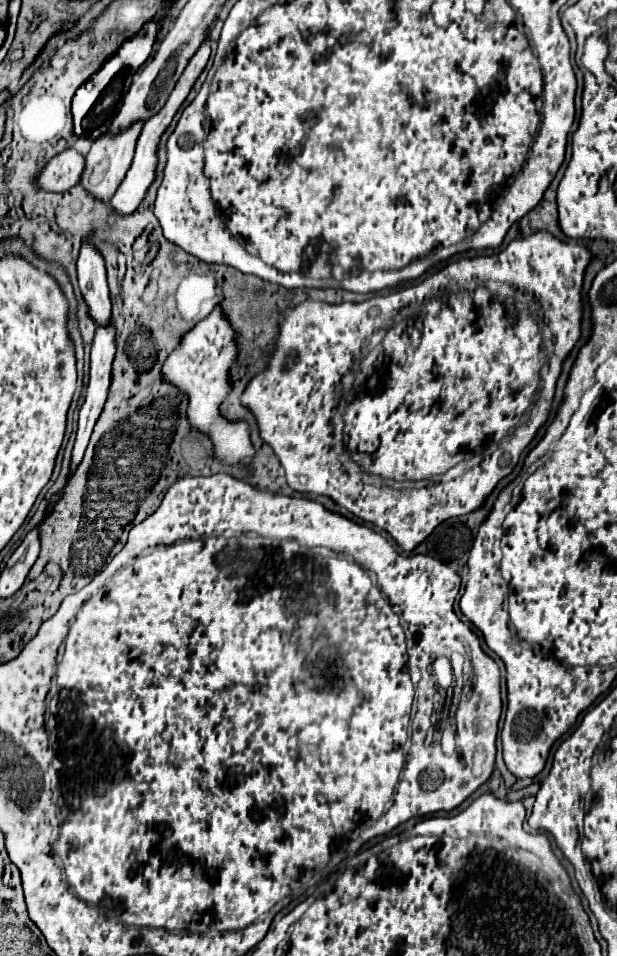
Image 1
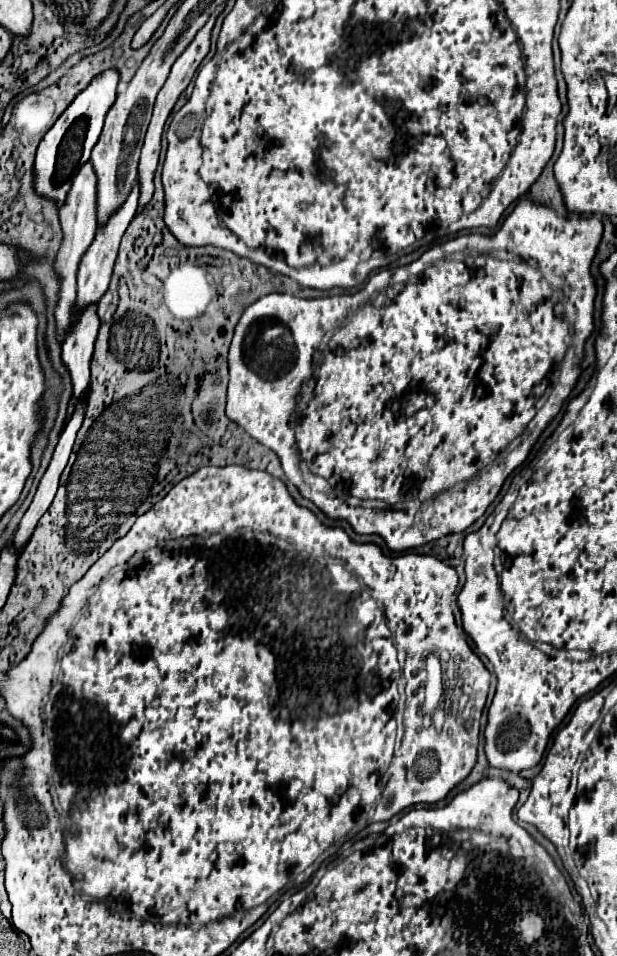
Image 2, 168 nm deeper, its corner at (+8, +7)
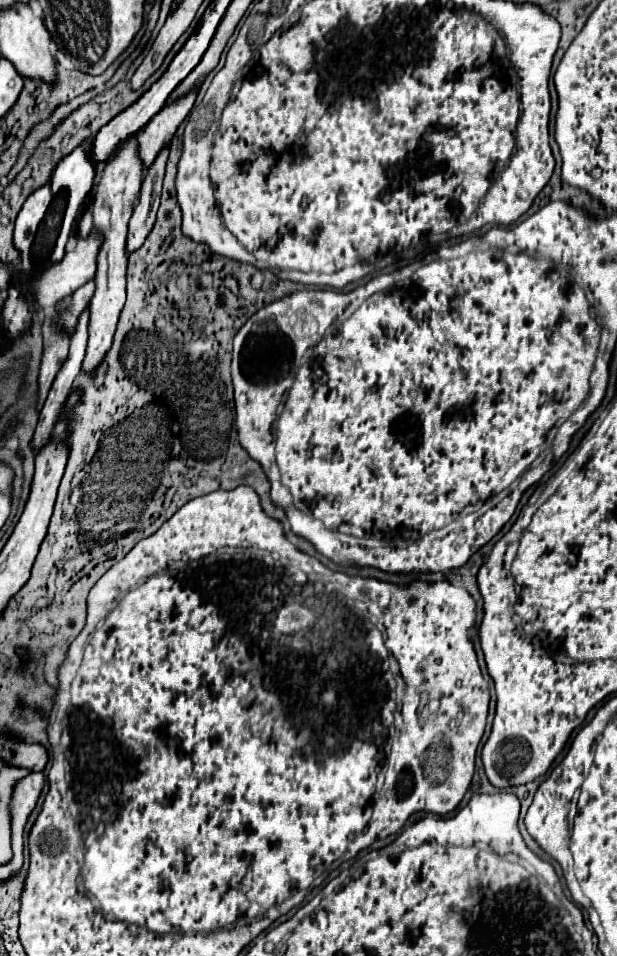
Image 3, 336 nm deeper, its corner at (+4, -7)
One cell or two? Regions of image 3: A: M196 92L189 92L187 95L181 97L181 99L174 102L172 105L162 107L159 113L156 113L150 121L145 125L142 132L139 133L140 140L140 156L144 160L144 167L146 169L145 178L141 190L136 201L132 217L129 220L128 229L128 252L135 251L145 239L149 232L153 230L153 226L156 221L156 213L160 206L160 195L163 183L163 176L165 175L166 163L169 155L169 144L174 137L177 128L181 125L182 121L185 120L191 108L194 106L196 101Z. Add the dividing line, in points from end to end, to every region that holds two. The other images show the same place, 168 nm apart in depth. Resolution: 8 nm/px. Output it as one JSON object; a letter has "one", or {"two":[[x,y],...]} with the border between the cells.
{"A":{"two":[[167,146],[164,146],[156,154],[147,169]]}}

